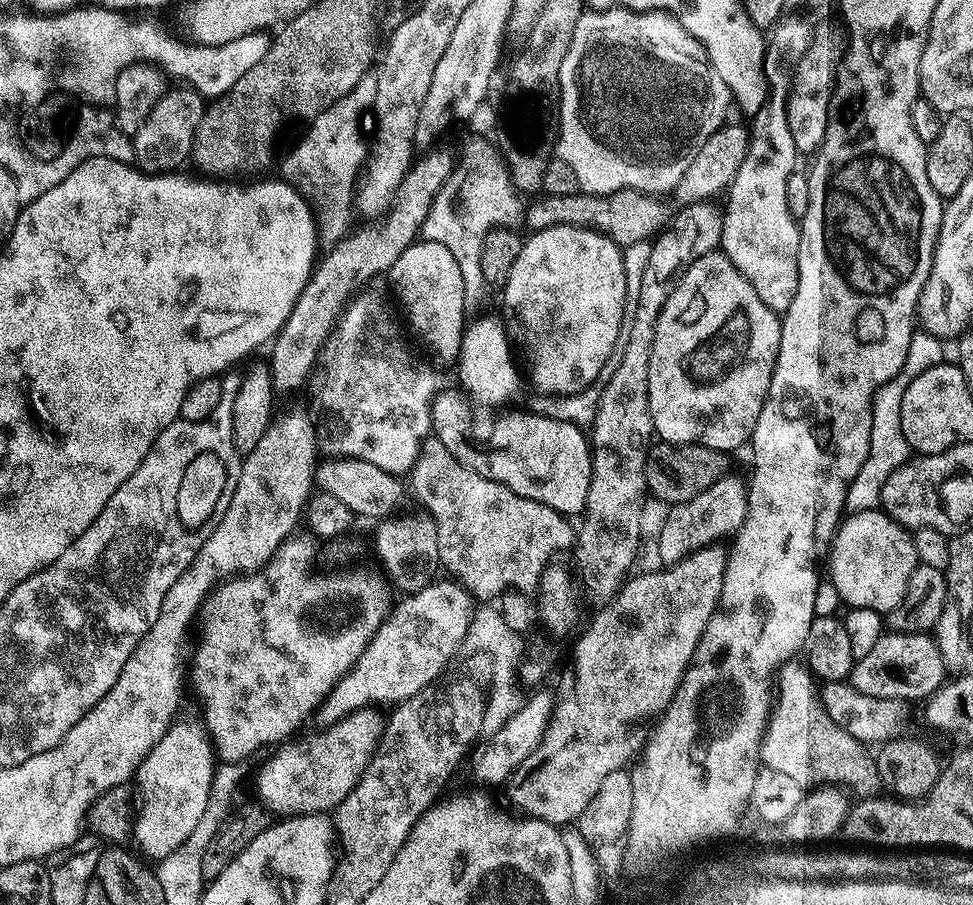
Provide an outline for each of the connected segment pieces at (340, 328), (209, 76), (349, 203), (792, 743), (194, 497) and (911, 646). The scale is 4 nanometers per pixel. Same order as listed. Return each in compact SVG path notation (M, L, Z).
M365 287L352 297L319 356L320 385L316 388L314 415L315 447L319 451L321 448L325 457L370 462L370 466L378 466L378 470L403 477L411 473L424 441L429 439L432 432L432 410L438 385L435 370L408 345L409 333L393 297L374 287Z
M144 28L148 36L144 36L144 44L156 44L156 66L162 68L166 64L180 64L180 74L177 81L183 82L187 87L196 89L205 98L224 96L266 54L270 43L267 31L251 32L237 40L231 40L216 47L200 46L195 48L184 40L179 40L178 35L170 32L167 36L152 36L152 28Z
M370 71L350 94L334 102L334 106L315 113L317 126L324 129L302 141L292 156L293 174L304 180L314 180L324 194L324 211L318 214L318 240L328 250L343 239L354 224L354 189L366 156L366 140L360 137L360 111L369 107L374 94L378 94L378 78L375 71Z
M799 659L788 660L778 669L778 691L775 693L767 727L759 743L759 763L770 770L787 774L797 781L802 789L845 786L850 790L854 788L860 792L858 794L872 794L880 784L873 753L861 741L846 734L842 726L835 724L825 714L814 678L807 665Z
M194 448L196 452L190 452L188 460L180 462L180 466L174 466L174 482L182 482L178 488L178 494L174 496L178 500L178 526L184 530L184 536L192 540L192 546L199 552L204 544L214 534L218 522L222 522L222 514L230 506L230 498L234 498L234 486L238 484L238 474L241 464L228 464L228 460L222 460L216 448Z
M885 631L874 642L870 654L852 665L850 683L862 694L887 700L927 701L945 683L946 665L935 639L922 632Z

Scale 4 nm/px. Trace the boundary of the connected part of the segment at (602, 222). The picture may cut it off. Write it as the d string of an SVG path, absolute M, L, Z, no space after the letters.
M630 190L616 192L610 196L592 196L588 193L578 195L541 195L542 198L525 207L524 224L532 232L540 232L554 225L578 225L592 227L611 237L616 244L625 248L634 242L653 237L666 222L660 202L647 193Z

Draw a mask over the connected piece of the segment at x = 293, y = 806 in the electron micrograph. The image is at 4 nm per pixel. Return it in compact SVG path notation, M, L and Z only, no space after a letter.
M372 708L360 709L352 712L346 720L329 725L324 730L324 734L306 741L305 744L290 748L281 747L280 754L272 757L260 774L261 797L259 796L259 799L269 813L280 818L287 818L328 814L335 810L344 801L346 794L350 794L350 790L354 790L354 786L360 781L360 775L366 770L366 766L376 750L376 744L384 732L385 717L383 715L380 717L375 712L377 711Z

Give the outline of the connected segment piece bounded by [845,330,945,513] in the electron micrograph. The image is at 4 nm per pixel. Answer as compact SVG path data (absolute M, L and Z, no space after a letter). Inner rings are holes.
M927 330L913 332L910 348L906 352L906 362L903 363L902 369L890 382L886 382L882 387L876 389L872 396L870 450L867 451L866 462L862 464L862 468L855 475L854 482L850 484L850 489L847 490L845 509L849 513L877 509L881 505L881 489L885 486L886 481L911 457L911 448L905 442L905 436L902 434L902 396L914 378L918 378L919 374L928 370L930 366L943 363L945 356L941 342L939 337L931 335Z

